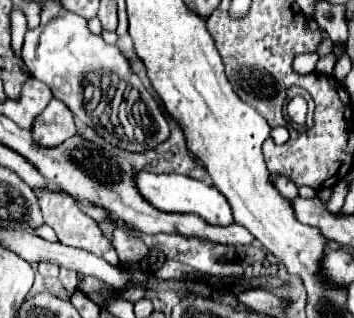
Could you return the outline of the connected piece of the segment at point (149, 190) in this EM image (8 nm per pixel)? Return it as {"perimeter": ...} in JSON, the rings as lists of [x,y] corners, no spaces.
{"perimeter":[[[137,171],[137,189],[139,193],[157,209],[169,211],[169,213],[193,213],[203,217],[209,225],[231,225],[233,223],[233,213],[227,203],[227,199],[213,187],[203,181],[197,181],[187,175],[157,175],[157,173],[147,173],[147,171]]]}

